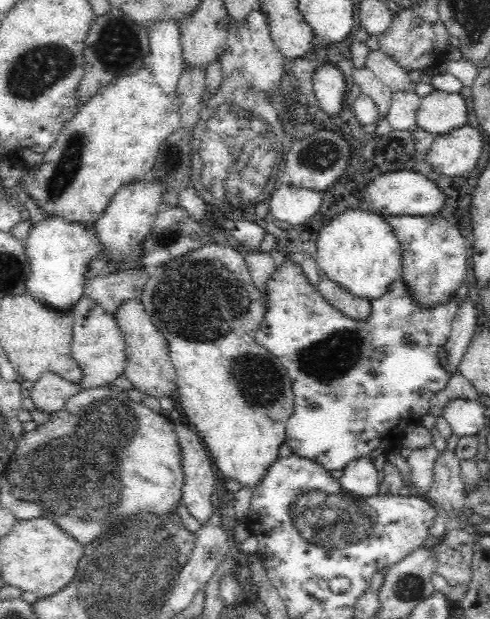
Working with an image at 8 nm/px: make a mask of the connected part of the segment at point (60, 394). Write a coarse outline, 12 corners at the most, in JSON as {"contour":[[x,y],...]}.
{"contour":[[43,372],[30,398],[51,415],[80,390],[57,373]]}

